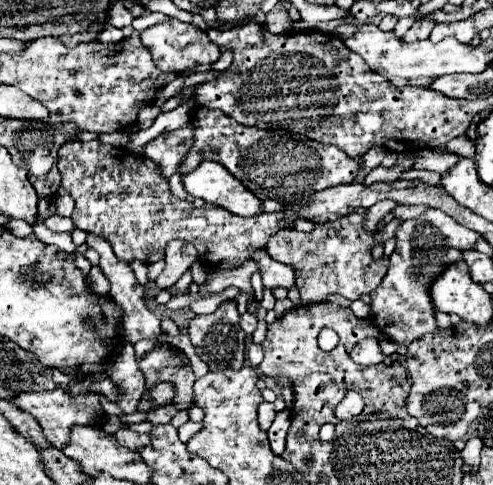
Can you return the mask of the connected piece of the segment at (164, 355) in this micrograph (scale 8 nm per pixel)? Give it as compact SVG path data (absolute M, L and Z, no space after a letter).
M156 345L142 359L138 359L138 367L146 379L146 391L158 383L172 383L176 397L172 403L178 409L190 409L194 405L192 385L196 381L190 361L178 357L178 349L170 345Z

